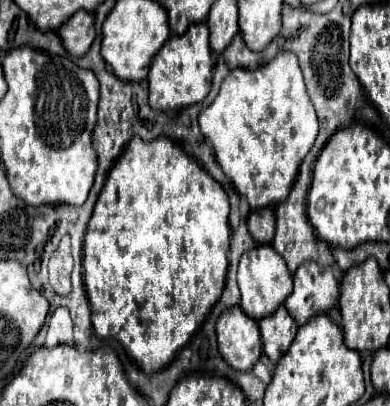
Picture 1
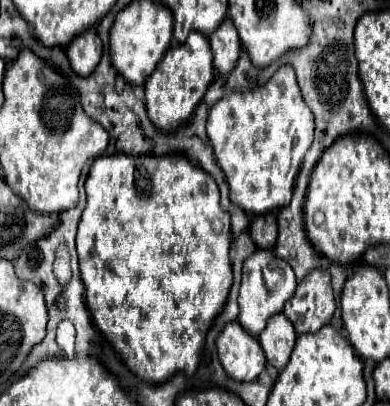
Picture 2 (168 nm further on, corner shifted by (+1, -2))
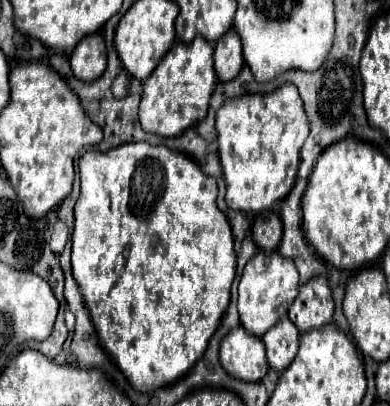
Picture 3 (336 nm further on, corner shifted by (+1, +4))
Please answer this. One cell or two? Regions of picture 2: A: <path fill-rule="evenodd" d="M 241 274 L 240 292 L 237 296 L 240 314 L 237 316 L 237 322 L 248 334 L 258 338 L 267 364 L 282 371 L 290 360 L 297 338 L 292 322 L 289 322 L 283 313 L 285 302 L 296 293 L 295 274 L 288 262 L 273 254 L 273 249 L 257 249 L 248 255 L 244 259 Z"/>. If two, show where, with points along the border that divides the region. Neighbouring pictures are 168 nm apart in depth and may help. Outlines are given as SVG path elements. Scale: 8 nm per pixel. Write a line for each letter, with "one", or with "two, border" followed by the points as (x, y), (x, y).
A: two, border (282, 312), (274, 313), (267, 320), (258, 336)

